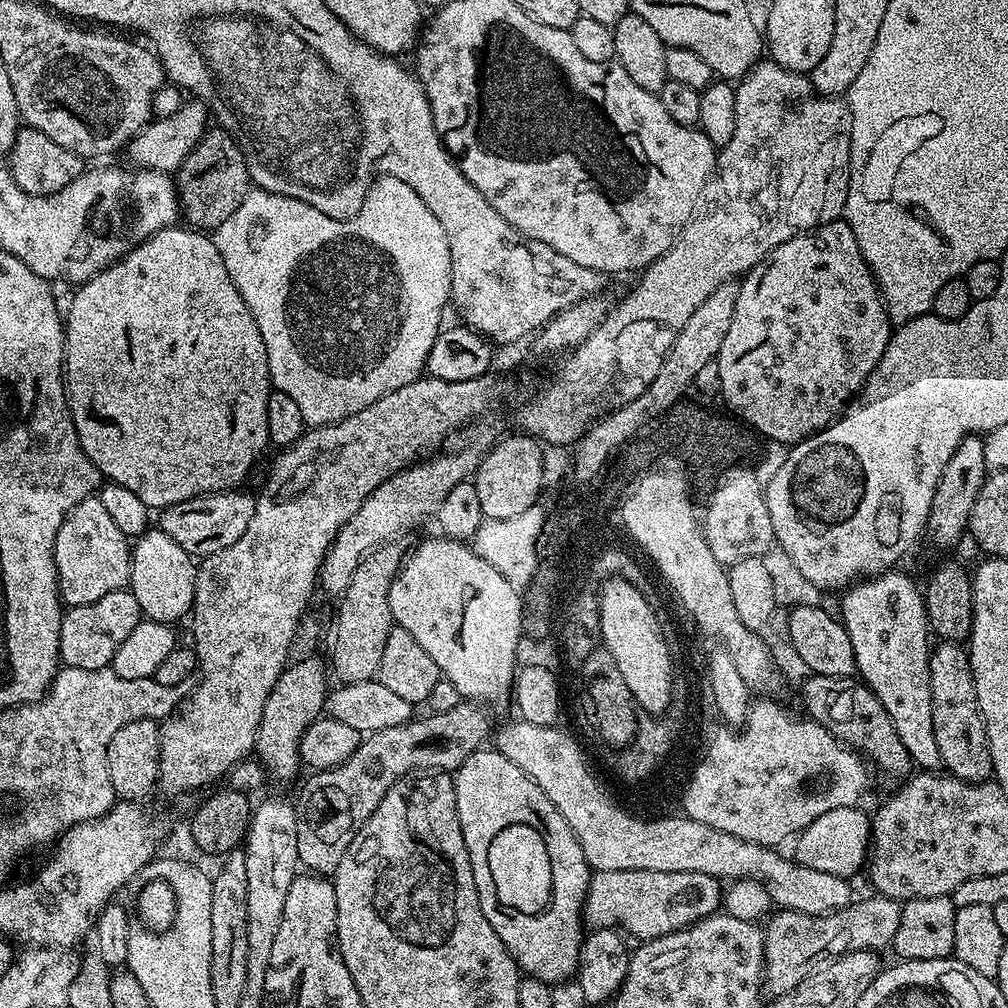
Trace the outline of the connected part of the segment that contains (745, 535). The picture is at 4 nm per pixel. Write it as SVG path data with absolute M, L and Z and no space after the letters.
M728 466L719 473L720 481L708 500L704 516L702 512L702 527L710 554L725 566L742 562L742 558L763 557L764 551L774 544L770 510L764 501L764 489L757 469L740 467Z

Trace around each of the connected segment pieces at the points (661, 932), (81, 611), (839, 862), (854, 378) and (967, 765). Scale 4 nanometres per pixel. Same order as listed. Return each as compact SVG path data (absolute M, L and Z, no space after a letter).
M593 871L588 877L582 920L589 929L615 926L629 937L637 936L637 941L643 942L688 928L702 917L715 915L721 907L722 899L723 889L719 879L694 871Z
M131 590L111 592L103 598L98 598L98 602L68 608L60 627L61 665L78 670L98 670L109 667L118 646L126 642L130 630L134 630L134 626L138 626L141 619L140 607Z
M863 807L839 808L838 810L826 810L810 826L806 826L803 832L795 837L796 853L794 859L802 866L810 866L810 870L822 870L826 874L834 874L845 878L865 867L870 856L872 842L872 821L869 813L863 812Z
M844 219L831 220L829 224L821 224L819 228L807 233L790 238L782 242L773 252L769 252L762 262L758 262L739 281L737 290L737 305L734 306L734 318L731 319L730 330L723 339L720 352L715 358L720 379L719 395L724 395L724 400L737 412L745 425L749 424L756 432L765 436L765 441L773 444L791 446L798 441L825 428L839 417L846 405L859 393L868 380L868 375L878 366L886 346L890 342L894 325L889 320L884 300L877 288L877 282L867 262L862 258L862 250L858 250L858 242L854 238L854 230Z
M940 642L929 651L930 698L934 710L934 738L942 754L942 765L951 775L965 780L967 784L983 784L993 779L992 755L988 749L988 735L984 729L984 719L980 717L978 698L974 690L974 674L970 670L968 649L956 642Z

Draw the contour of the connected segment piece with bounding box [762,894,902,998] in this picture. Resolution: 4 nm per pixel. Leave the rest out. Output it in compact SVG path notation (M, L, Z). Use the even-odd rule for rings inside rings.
M872 894L869 900L859 900L849 904L847 908L830 913L829 916L811 916L780 910L775 913L776 917L773 915L767 921L768 928L763 929L762 988L769 997L775 998L794 990L798 982L806 979L829 958L844 956L848 952L876 952L891 945L894 934L898 934L901 901L879 894Z

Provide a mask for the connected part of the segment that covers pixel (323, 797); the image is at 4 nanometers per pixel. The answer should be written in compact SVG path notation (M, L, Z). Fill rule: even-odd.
M461 702L458 706L454 706L454 710L449 712L433 712L431 714L417 715L415 718L408 720L402 726L390 726L386 730L378 730L377 732L369 732L361 739L359 746L354 750L354 754L350 754L348 760L344 760L337 768L325 768L312 774L312 777L304 784L304 789L300 792L300 801L295 801L296 809L296 825L298 826L298 858L300 859L299 867L307 870L309 873L331 877L338 870L338 862L342 862L346 850L350 846L350 842L356 836L358 829L370 818L370 814L374 814L374 810L378 810L378 802L382 802L382 798L386 798L386 790L390 790L390 786L394 786L399 780L403 780L405 776L411 776L413 773L423 774L425 772L447 772L455 773L457 768L462 766L462 762L466 762L466 758L470 758L475 752L481 751L484 739L489 739L490 728L488 732L488 716L483 707L475 702Z

